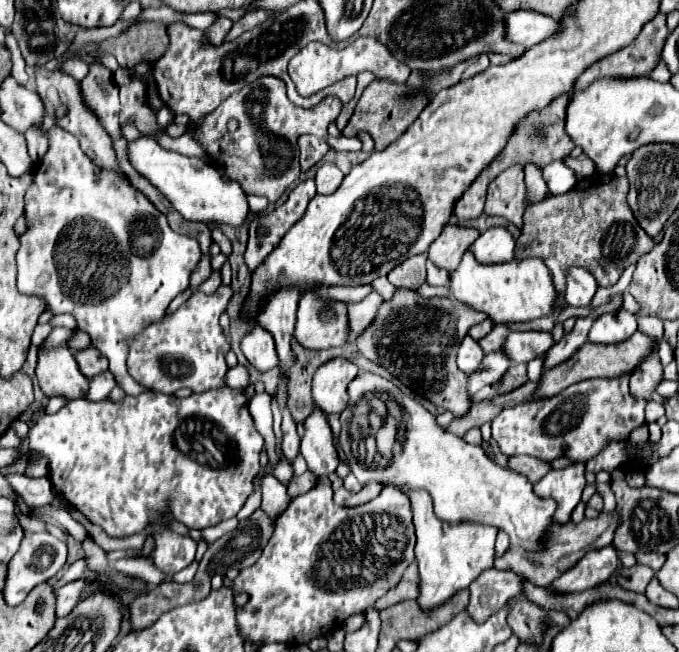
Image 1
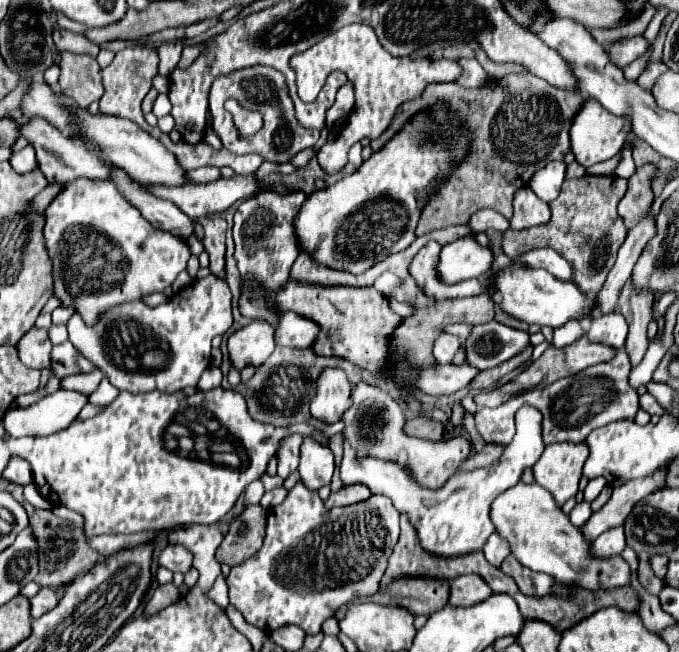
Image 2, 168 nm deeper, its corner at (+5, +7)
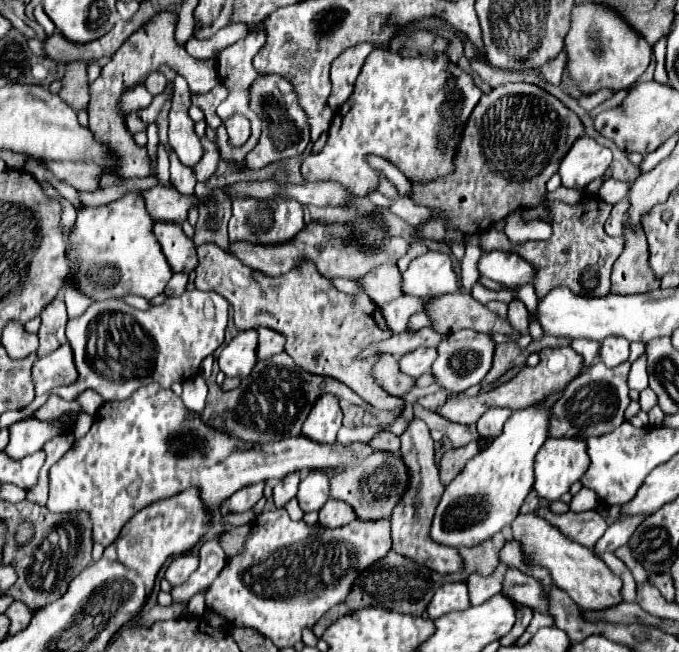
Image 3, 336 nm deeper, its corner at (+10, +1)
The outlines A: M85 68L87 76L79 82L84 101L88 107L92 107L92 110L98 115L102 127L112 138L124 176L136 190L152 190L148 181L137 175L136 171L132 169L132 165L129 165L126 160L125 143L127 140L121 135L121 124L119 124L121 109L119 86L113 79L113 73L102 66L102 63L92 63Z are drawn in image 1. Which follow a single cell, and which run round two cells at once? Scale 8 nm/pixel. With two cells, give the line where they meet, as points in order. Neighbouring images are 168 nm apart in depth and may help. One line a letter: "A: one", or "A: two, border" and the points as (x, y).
A: one

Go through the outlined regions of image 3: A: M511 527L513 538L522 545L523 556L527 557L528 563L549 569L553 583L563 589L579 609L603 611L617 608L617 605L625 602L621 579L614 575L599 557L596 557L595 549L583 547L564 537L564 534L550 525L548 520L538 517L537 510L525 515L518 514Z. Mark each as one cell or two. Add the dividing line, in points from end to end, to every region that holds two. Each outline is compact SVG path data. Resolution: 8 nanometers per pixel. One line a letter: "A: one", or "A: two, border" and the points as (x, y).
A: one

